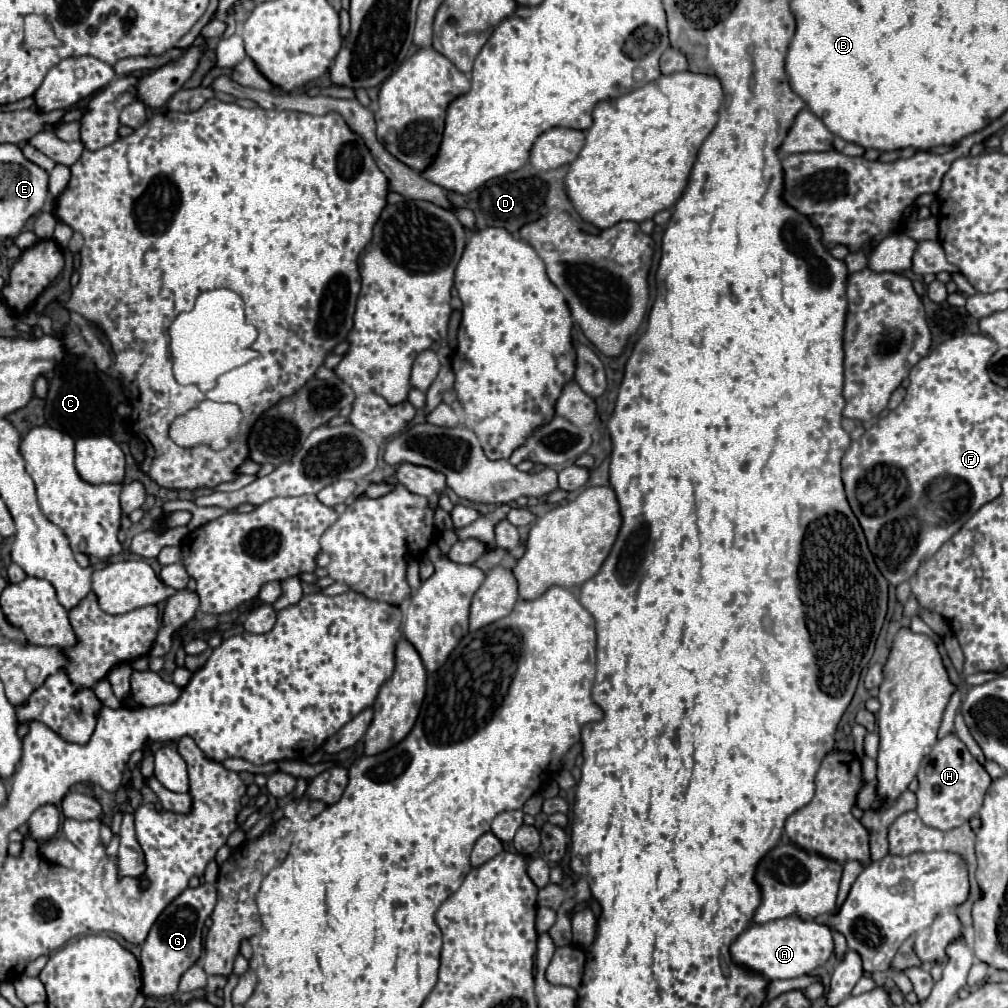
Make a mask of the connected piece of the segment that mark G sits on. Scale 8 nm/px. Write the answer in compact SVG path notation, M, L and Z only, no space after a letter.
M205 883L199 887L187 887L171 905L165 907L142 945L139 957L142 993L151 997L167 997L177 991L179 975L183 975L183 971L187 971L187 967L191 967L191 963L197 963L201 957L203 923L211 915L215 903L217 891L213 885Z

